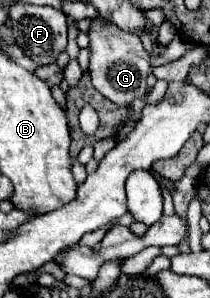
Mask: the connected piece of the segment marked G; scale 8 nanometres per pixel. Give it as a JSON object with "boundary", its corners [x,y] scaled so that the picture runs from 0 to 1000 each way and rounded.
{"boundary":[[[448,60],[419,101],[429,121],[429,262],[438,289],[562,356],[619,356],[629,336],[686,329],[695,262],[724,248],[714,181],[686,168],[667,121],[571,101],[552,81]]]}

